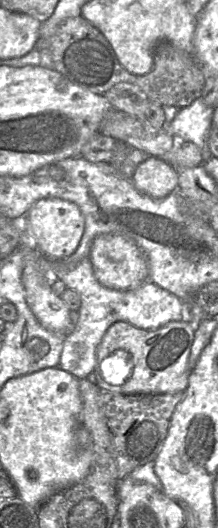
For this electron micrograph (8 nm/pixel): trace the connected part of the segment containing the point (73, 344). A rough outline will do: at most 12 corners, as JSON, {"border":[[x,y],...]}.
{"border":[[89,258],[56,276],[81,298],[58,367],[94,372],[97,347],[117,321],[153,330],[181,320],[181,299],[145,281],[103,286]]}

